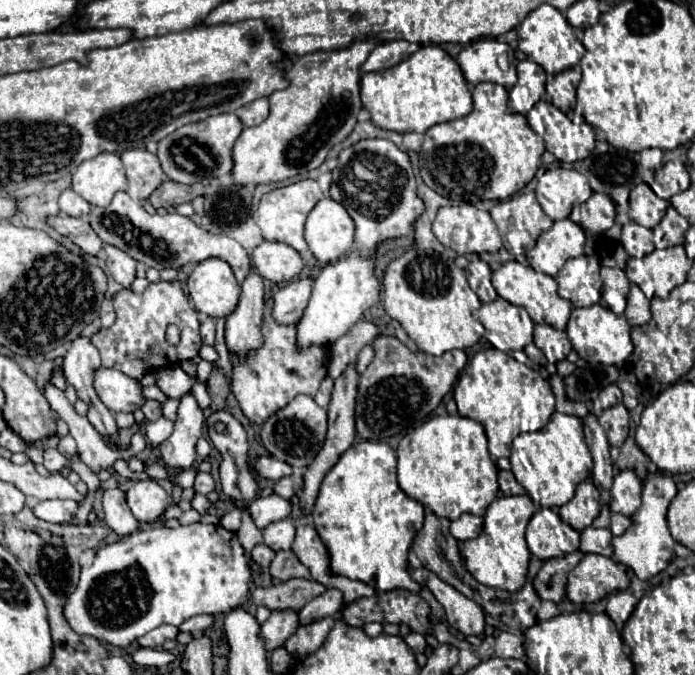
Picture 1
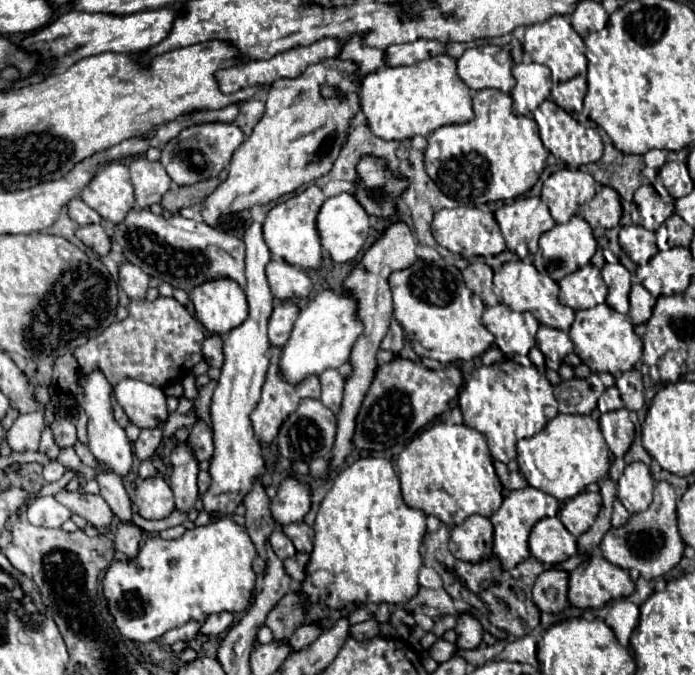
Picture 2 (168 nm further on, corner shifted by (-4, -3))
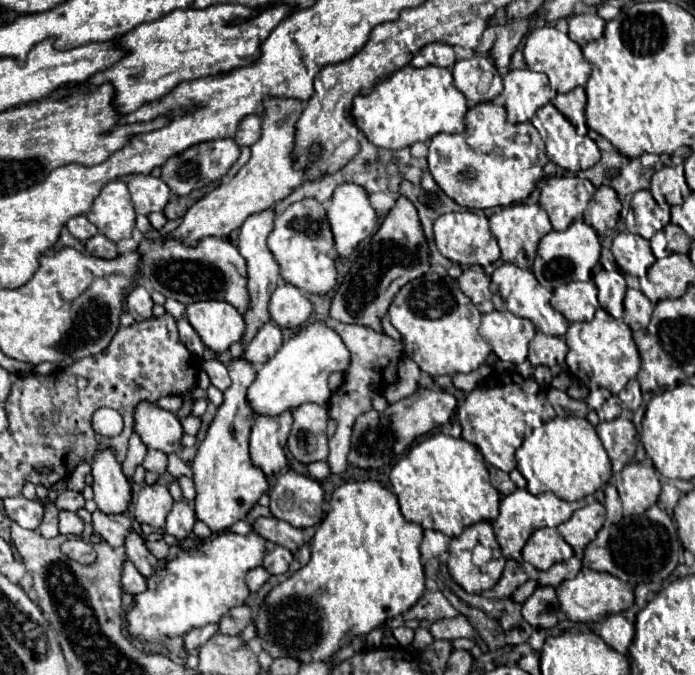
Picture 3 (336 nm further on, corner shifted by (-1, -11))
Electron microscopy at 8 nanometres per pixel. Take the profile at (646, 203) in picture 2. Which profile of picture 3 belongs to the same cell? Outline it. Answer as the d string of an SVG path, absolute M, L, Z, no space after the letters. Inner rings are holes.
M650 185L649 190L639 190L633 196L630 212L625 218L627 231L647 240L665 224L669 224L670 211L663 209L671 207L661 193L660 185Z

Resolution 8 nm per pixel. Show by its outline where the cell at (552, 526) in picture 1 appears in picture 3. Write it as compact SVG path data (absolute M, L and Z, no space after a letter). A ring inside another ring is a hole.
M541 528L533 532L521 554L523 560L537 570L549 570L553 564L569 560L573 548L561 538L557 528Z

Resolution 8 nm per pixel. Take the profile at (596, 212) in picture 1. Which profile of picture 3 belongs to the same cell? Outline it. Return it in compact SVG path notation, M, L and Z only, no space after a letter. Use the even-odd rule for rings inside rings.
M599 186L585 212L585 222L601 234L605 228L615 228L619 212L621 202L617 198L617 192L611 186Z

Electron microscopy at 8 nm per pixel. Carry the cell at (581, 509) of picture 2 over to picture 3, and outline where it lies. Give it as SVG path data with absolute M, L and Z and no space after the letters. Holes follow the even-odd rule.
M593 502L587 504L585 508L579 508L567 522L563 522L559 526L559 532L573 550L581 550L591 540L595 540L603 522L605 522L605 508L603 504Z

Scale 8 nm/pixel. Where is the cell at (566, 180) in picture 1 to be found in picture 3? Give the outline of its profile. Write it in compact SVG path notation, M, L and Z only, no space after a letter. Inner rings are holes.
M553 176L541 188L539 206L549 214L555 230L567 230L569 224L583 216L595 186L581 176Z

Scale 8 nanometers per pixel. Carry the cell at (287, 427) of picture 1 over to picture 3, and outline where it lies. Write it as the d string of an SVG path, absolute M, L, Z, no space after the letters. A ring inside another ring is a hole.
M303 404L293 410L293 426L289 436L289 452L303 464L327 460L327 408L319 404Z

